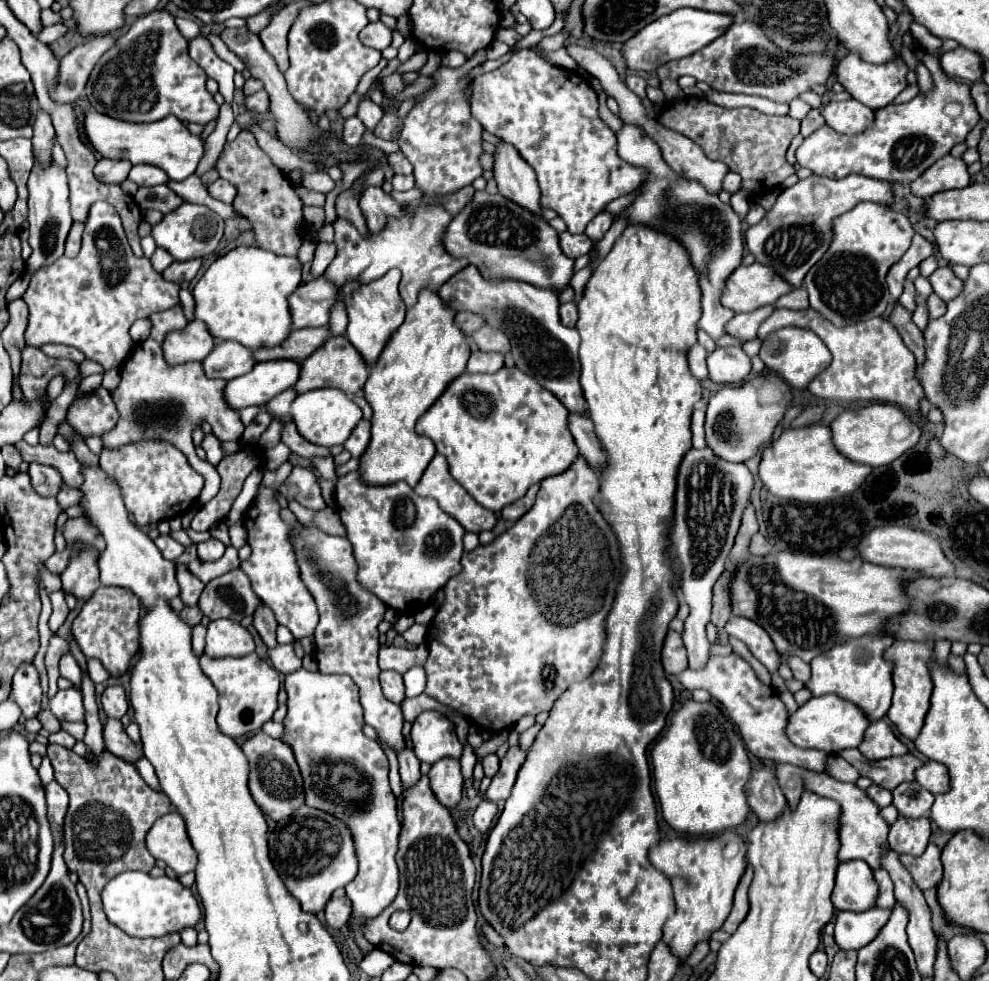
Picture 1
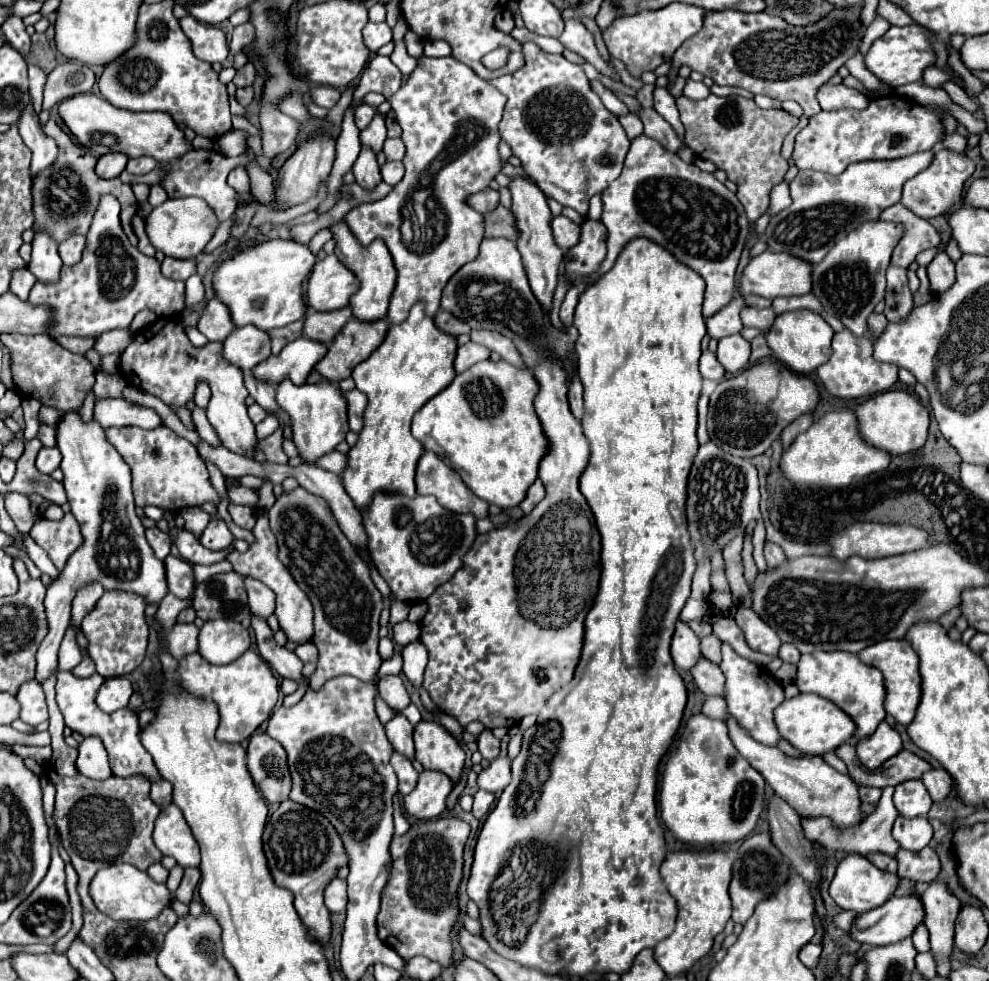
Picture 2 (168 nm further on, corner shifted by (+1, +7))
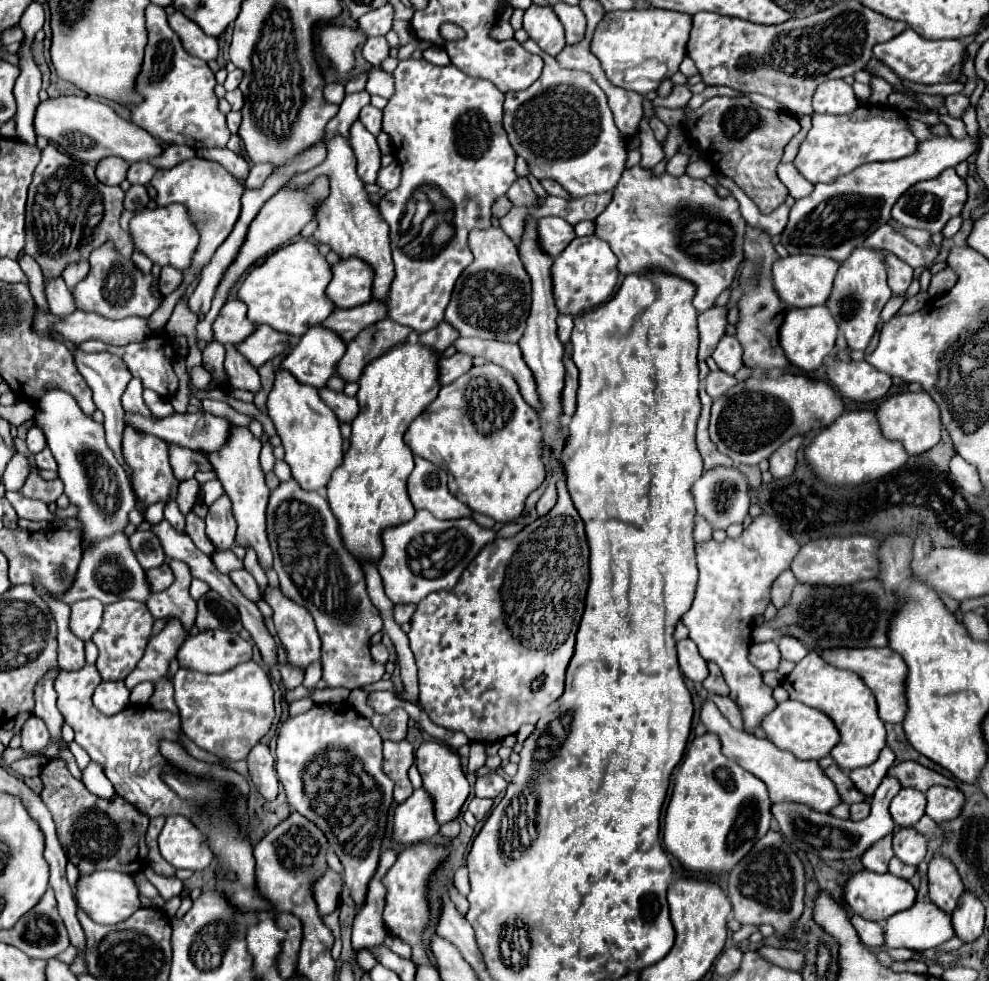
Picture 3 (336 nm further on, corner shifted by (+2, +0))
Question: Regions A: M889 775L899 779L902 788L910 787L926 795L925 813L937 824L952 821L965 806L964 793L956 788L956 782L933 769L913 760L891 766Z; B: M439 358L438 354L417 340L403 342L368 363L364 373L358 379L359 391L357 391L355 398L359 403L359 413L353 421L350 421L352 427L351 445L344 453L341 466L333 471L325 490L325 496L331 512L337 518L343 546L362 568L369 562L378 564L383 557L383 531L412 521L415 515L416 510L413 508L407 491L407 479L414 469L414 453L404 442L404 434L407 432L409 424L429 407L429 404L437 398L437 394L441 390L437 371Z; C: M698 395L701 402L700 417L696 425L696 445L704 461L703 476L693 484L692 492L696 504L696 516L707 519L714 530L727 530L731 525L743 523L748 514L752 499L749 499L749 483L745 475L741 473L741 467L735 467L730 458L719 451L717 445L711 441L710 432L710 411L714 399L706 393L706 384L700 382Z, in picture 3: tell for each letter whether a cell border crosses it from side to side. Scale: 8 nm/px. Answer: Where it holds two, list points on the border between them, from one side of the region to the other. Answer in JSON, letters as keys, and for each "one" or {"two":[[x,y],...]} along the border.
{"A":{"two":[[955,788],[933,785],[925,793]]},"B":"one","C":{"two":[[734,467],[720,466],[704,472]]}}

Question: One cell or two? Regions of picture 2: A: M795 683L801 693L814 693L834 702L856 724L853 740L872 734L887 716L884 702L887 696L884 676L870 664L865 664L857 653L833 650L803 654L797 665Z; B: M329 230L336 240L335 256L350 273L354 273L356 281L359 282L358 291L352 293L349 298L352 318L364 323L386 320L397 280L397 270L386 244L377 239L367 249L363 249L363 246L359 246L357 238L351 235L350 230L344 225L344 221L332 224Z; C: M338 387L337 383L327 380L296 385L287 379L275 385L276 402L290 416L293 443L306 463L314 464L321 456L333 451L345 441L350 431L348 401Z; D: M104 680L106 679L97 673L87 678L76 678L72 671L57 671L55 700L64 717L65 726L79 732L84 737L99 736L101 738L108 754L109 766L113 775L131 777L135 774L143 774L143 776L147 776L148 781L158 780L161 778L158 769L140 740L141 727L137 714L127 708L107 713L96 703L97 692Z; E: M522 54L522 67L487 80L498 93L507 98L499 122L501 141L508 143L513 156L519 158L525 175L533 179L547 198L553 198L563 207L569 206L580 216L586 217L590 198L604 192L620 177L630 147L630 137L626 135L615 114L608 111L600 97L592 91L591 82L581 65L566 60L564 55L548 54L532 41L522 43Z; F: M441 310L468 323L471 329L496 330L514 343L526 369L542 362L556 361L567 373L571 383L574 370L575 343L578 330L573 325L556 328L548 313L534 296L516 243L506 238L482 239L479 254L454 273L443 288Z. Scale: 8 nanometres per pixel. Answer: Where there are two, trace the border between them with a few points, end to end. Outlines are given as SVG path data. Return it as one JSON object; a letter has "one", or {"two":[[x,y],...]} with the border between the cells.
{"A":"one","B":"one","C":"one","D":"one","E":"one","F":"one"}

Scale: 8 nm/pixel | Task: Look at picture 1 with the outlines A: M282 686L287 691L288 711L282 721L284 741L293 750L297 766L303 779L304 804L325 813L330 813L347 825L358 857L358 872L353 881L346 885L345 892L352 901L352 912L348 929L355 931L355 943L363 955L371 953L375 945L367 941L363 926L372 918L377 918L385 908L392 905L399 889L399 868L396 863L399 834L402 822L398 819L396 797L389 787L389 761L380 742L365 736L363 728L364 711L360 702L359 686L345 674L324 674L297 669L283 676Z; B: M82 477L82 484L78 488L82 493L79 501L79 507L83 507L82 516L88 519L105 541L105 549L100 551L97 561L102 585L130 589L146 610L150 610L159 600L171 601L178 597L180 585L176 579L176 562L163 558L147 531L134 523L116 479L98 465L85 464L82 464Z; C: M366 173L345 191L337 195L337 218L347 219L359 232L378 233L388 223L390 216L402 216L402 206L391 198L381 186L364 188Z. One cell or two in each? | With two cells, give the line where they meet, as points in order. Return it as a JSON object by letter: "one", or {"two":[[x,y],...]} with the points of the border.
{"A":"one","B":"one","C":{"two":[[364,188],[360,193],[357,203],[364,217],[366,227],[369,230]]}}

